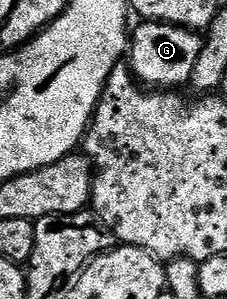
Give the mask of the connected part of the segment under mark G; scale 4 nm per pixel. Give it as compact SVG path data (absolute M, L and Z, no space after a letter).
M142 21L141 26L132 27L131 37L127 42L127 65L133 71L133 77L149 88L181 88L188 83L191 72L195 68L195 60L199 60L202 35L186 26L176 26L170 22Z

